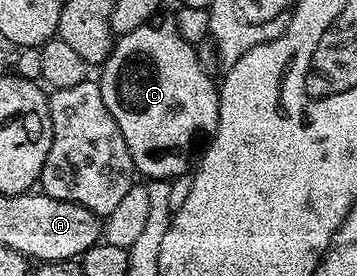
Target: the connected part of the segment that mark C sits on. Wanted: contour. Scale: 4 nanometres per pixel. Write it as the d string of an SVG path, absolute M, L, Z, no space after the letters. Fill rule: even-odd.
M155 19L144 27L136 27L136 31L128 31L128 35L118 37L115 40L114 48L110 51L110 58L101 66L100 72L102 72L102 77L100 76L98 86L104 95L104 104L108 106L108 111L112 111L112 119L116 119L116 127L120 127L120 135L124 135L124 143L128 143L128 155L132 155L135 170L141 176L143 173L146 179L170 181L173 178L183 176L191 168L199 150L213 137L218 126L218 94L220 89L215 78L208 76L204 67L200 67L197 48L189 45L184 39L184 35L180 35L180 31L176 31L176 23L172 19L166 19L166 21Z

